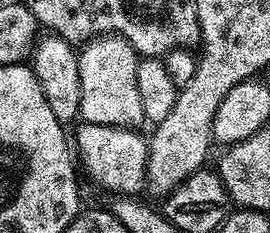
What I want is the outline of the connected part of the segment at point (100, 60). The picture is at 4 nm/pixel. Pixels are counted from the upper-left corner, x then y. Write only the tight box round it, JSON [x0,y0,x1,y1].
[79,37,145,129]

